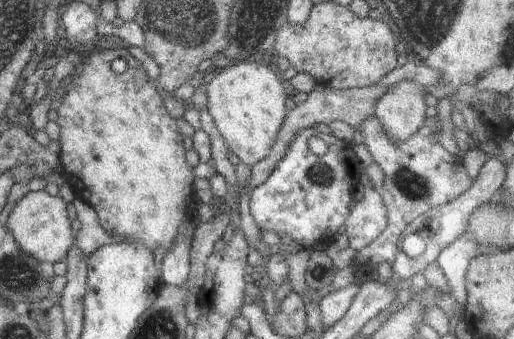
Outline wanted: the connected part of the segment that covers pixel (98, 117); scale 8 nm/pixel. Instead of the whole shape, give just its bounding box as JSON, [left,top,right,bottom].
[56,47,195,253]

